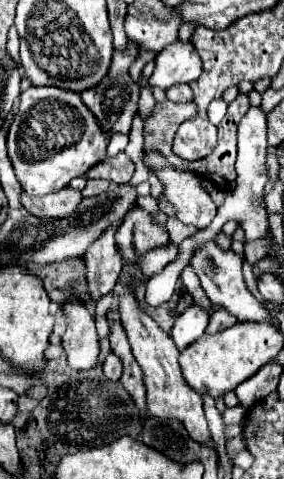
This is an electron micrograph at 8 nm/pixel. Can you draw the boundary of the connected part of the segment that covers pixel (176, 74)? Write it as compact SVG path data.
M175 40L163 52L157 54L155 62L157 66L149 78L149 84L159 86L163 90L181 82L189 84L201 74L201 58L193 48L191 40Z

